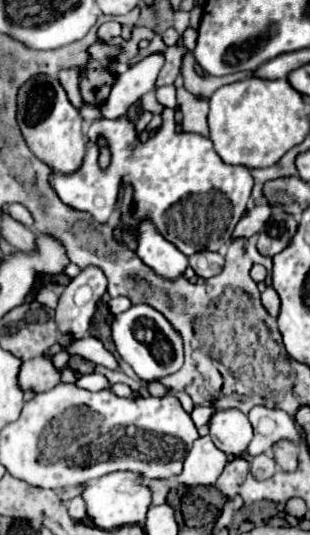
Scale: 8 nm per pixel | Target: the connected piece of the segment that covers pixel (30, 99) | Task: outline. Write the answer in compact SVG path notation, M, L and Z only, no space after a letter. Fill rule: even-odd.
M35 75L19 89L17 107L17 121L29 149L57 173L71 175L79 171L87 153L87 137L83 135L83 119L69 103L61 83L49 75Z

